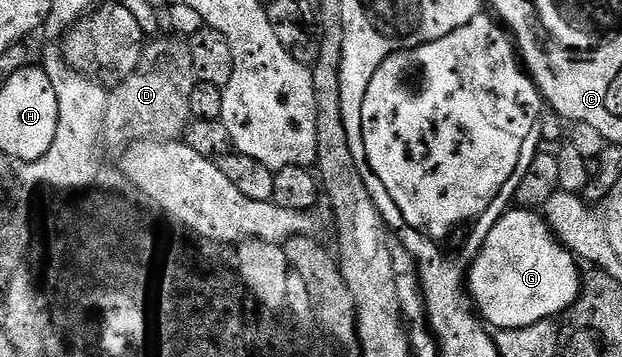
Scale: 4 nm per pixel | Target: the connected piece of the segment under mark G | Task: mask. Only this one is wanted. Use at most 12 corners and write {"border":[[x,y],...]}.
{"border":[[511,207],[468,273],[491,329],[569,312],[574,253],[537,211]]}

